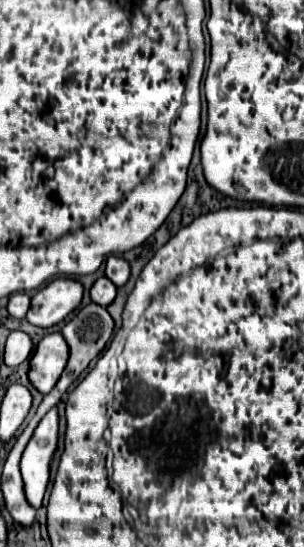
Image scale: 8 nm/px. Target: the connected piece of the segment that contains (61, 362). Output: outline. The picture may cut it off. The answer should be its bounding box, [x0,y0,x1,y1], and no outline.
[30,332,68,394]

